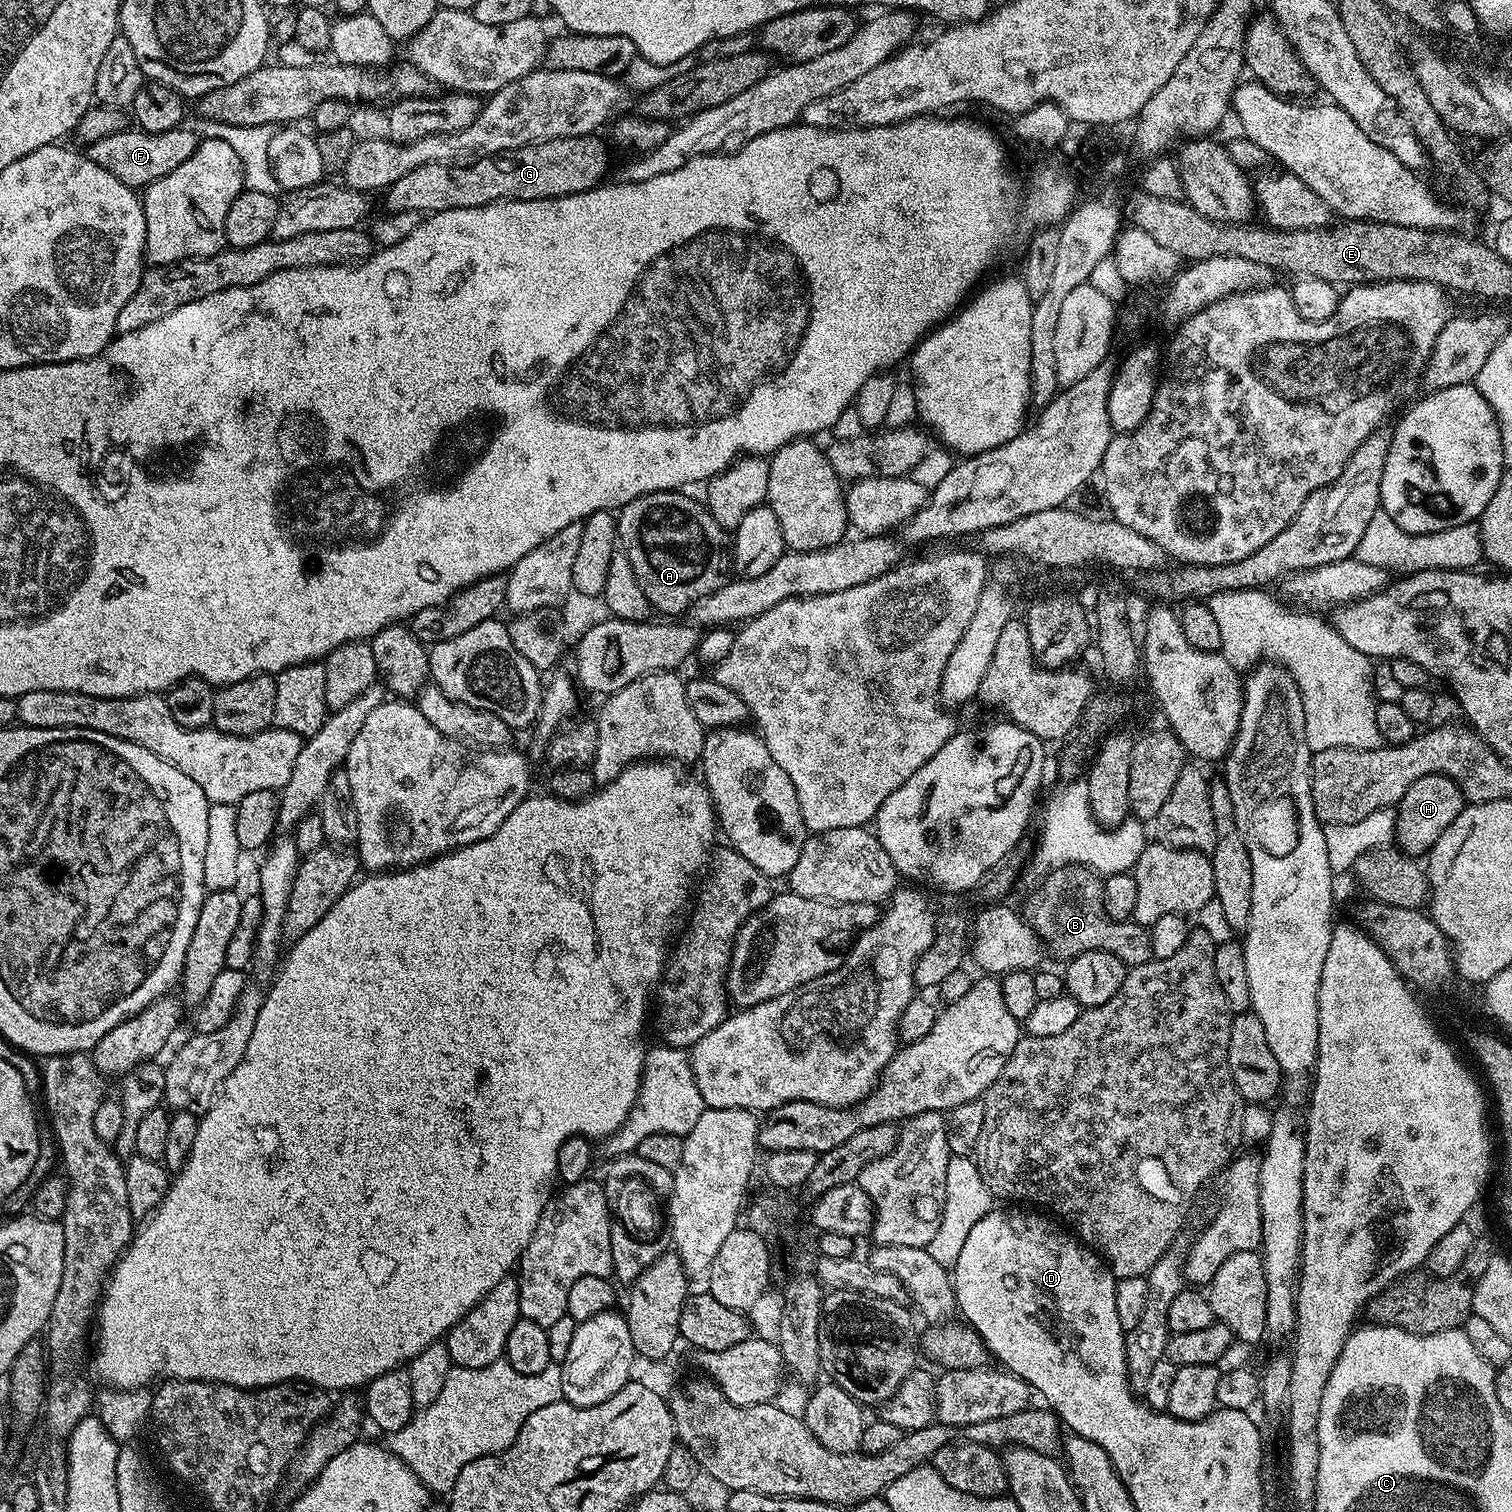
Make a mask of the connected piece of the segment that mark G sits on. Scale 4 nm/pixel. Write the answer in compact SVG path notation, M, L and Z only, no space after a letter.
M599 135L575 136L574 138L554 138L543 140L537 144L527 144L514 150L506 150L494 154L490 158L482 158L482 162L474 162L470 166L454 166L453 164L427 164L418 166L418 170L410 170L398 182L386 189L389 213L404 210L418 210L421 214L431 214L442 210L458 210L459 208L477 208L486 206L495 200L541 200L555 196L569 196L585 192L597 187L605 179L608 172L609 145L600 141Z

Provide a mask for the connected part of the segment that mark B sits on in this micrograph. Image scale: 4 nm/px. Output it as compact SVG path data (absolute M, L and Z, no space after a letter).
M1082 864L1053 868L1041 884L1044 885L1040 893L1029 898L1022 912L1028 925L1038 934L1041 944L1061 962L1083 952L1114 954L1129 968L1137 968L1153 959L1152 937L1145 925L1106 916L1106 906L1102 906L1104 881L1091 868Z

